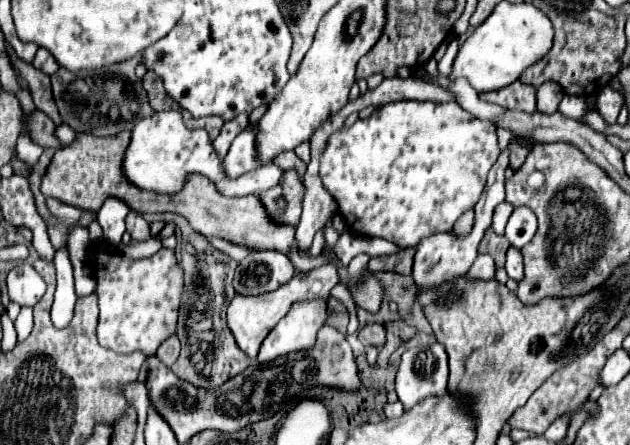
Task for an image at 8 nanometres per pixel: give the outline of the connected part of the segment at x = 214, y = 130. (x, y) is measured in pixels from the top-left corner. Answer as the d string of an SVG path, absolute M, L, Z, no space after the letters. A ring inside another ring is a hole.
M204 117L204 119L196 119L196 127L202 127L208 131L210 139L216 139L216 135L220 133L222 127L222 119L220 117Z

